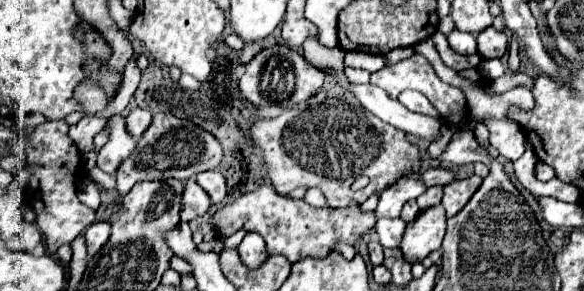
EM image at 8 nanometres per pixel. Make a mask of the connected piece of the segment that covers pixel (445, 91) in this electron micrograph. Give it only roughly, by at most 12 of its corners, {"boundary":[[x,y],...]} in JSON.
{"boundary":[[414,55],[370,75],[396,99],[416,89],[446,123],[468,119],[466,97]]}

